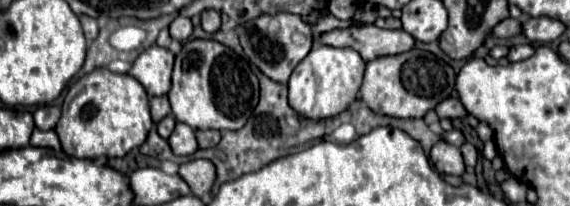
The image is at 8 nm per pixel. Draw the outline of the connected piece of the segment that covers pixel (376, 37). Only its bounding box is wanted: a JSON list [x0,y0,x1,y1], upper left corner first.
[319,25,415,61]

